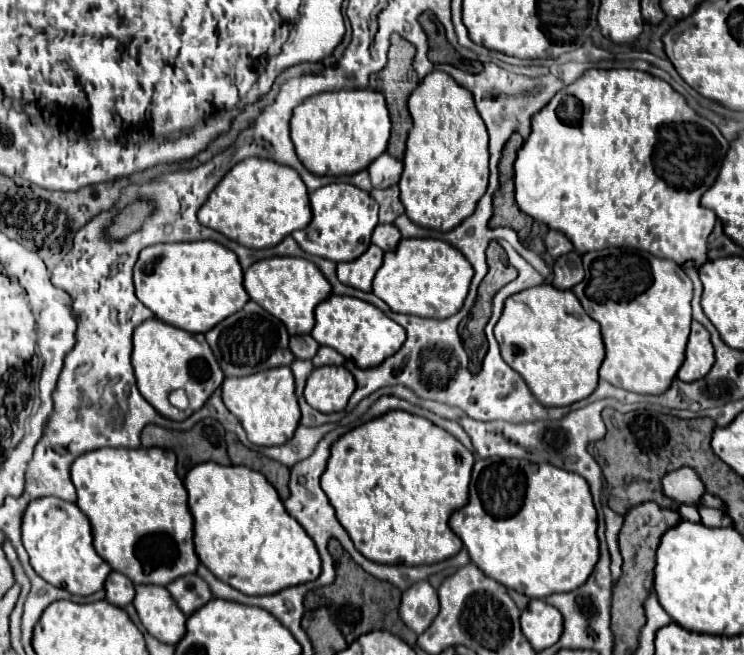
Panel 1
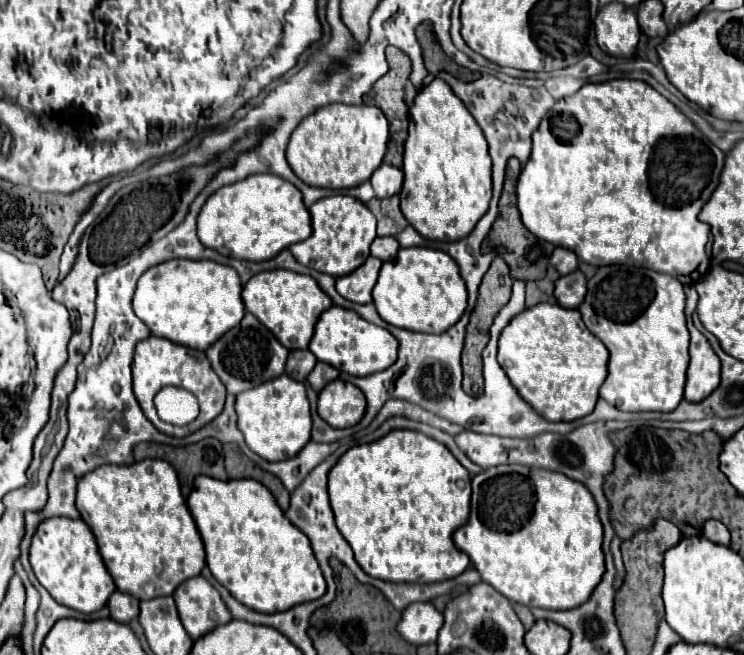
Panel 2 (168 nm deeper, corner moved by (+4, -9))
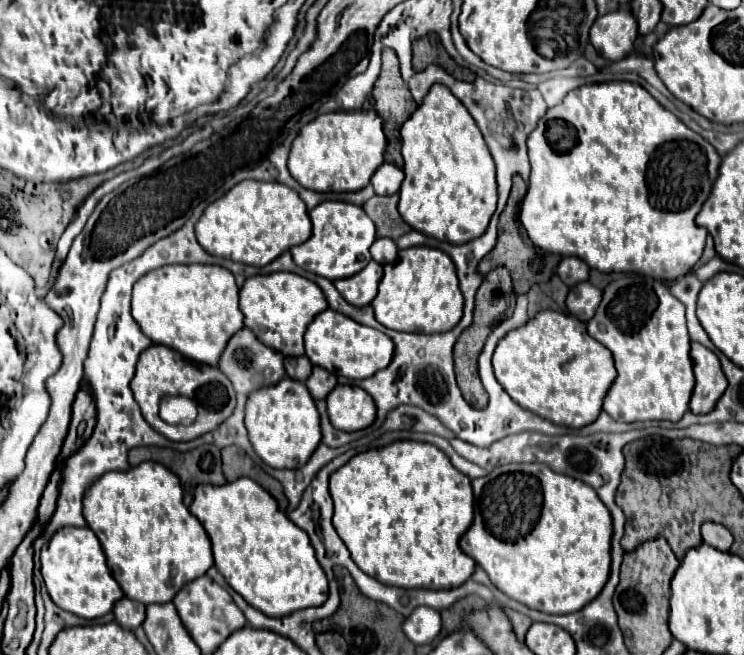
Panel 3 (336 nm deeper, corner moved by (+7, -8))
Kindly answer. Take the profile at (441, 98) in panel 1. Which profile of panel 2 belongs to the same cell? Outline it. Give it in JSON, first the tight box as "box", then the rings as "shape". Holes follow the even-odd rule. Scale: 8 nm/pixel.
{"box":[401,79,491,241],"shape":[[[441,79],[419,89],[409,109],[409,137],[405,141],[405,183],[401,211],[409,225],[425,239],[457,241],[471,233],[491,201],[491,157],[475,119]]]}

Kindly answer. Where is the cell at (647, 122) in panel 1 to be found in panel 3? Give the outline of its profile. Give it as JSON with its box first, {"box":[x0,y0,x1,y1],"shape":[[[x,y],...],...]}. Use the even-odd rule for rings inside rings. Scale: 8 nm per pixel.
{"box":[520,82,720,280],"shape":[[[604,82],[604,84],[586,84],[568,92],[558,106],[550,108],[540,118],[536,130],[528,136],[528,158],[530,158],[532,174],[530,174],[530,188],[520,208],[520,222],[526,228],[530,240],[542,250],[548,250],[560,256],[582,258],[588,266],[600,272],[638,272],[638,274],[646,274],[662,280],[676,280],[680,276],[686,276],[692,270],[692,266],[700,260],[708,232],[706,228],[696,226],[694,218],[700,212],[704,200],[708,198],[714,180],[718,178],[720,156],[710,142],[706,142],[700,134],[692,132],[672,112],[662,108],[640,84]]]}

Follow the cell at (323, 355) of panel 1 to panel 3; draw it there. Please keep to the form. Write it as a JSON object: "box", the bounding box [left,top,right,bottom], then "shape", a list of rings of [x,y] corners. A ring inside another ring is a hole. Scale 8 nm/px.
{"box":[306,366,338,400],"shape":[[[318,366],[312,370],[310,378],[306,380],[306,386],[308,386],[314,400],[324,400],[336,388],[336,384],[338,384],[336,376],[318,368]]]}

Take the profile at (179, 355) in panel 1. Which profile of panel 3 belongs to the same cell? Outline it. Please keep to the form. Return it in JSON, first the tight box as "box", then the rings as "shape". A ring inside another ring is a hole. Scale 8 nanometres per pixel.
{"box":[132,344,236,442],"shape":[[[152,344],[150,348],[146,348],[140,354],[138,366],[136,366],[136,376],[132,380],[132,392],[136,402],[140,404],[142,416],[146,418],[146,422],[162,436],[166,436],[168,440],[174,442],[190,442],[206,432],[216,430],[236,408],[236,392],[232,388],[232,382],[228,380],[226,374],[220,372],[220,368],[208,366],[208,364],[196,364],[188,358],[184,358],[180,352],[162,346],[162,344]],[[164,396],[186,396],[190,398],[196,406],[198,406],[198,416],[192,424],[184,426],[184,424],[166,424],[160,416],[160,402]]]}

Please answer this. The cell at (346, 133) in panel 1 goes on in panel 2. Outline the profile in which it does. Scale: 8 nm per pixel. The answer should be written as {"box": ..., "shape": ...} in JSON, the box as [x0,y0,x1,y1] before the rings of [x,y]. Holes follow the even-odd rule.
{"box":[287,103,389,189],"shape":[[[333,103],[307,115],[291,133],[287,161],[295,175],[313,187],[347,189],[371,177],[387,151],[389,121],[375,105]]]}

